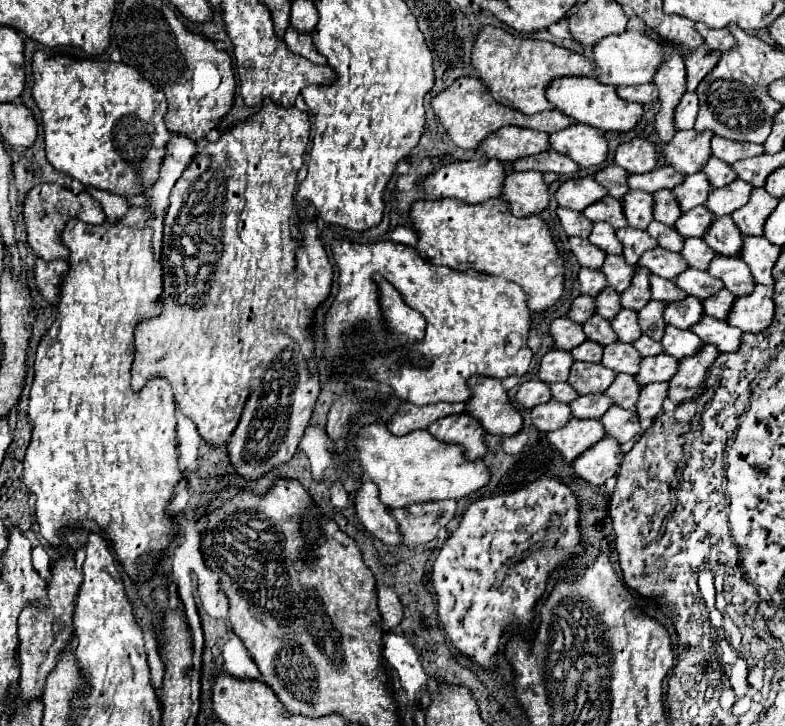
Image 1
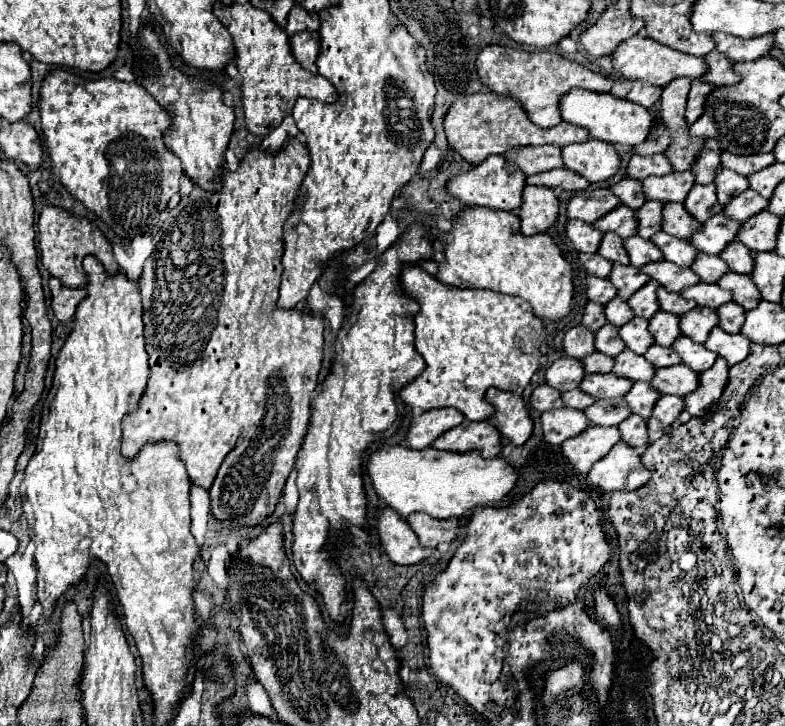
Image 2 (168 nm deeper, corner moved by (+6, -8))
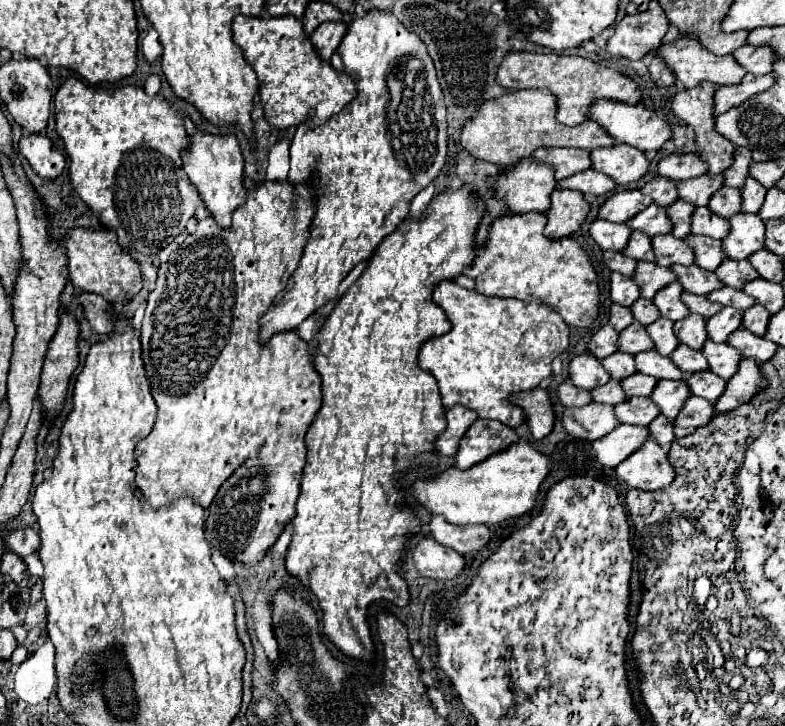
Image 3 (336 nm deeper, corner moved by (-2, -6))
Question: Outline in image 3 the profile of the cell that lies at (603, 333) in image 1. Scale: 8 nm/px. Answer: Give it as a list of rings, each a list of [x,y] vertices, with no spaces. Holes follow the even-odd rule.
[[[634,322],[634,326],[620,332],[620,350],[628,354],[638,354],[654,348],[654,340],[648,336],[646,326]]]

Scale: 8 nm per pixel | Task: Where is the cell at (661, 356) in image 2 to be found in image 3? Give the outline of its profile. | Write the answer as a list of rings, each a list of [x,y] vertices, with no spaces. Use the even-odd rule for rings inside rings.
[[[684,344],[678,346],[678,350],[674,350],[670,354],[670,358],[676,362],[676,366],[684,372],[684,374],[694,374],[694,372],[702,372],[708,370],[708,362],[702,356],[702,352],[696,352]]]

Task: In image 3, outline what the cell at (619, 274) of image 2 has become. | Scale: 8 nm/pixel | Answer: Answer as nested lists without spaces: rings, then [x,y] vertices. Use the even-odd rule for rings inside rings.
[[[638,262],[636,274],[632,276],[636,284],[642,290],[642,298],[652,300],[658,290],[672,284],[676,280],[676,274],[670,268],[662,268],[656,262]]]

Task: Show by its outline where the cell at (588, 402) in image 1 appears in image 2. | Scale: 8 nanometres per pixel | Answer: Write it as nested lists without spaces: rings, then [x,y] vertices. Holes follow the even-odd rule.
[[[612,398],[612,400],[598,400],[592,406],[584,408],[584,414],[590,424],[594,426],[616,426],[620,420],[628,418],[628,406],[624,404],[622,398]]]

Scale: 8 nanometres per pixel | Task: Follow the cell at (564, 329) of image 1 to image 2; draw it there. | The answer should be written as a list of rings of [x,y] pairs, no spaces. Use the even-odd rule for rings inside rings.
[[[574,326],[564,334],[564,354],[570,358],[582,360],[590,352],[594,352],[594,334],[584,326]]]

